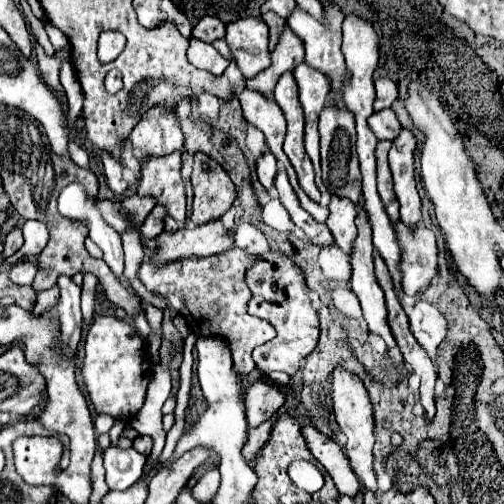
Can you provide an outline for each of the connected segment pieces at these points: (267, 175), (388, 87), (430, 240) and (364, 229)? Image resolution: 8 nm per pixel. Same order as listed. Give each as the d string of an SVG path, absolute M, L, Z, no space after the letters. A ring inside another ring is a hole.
M265 149L265 153L257 159L257 177L259 177L259 181L261 181L261 185L265 187L265 189L269 189L269 187L273 187L273 179L275 179L275 173L277 173L277 165L275 165L275 155L269 151L269 149Z
M375 79L375 89L377 89L375 111L391 107L391 103L397 99L397 83L393 83L391 79Z
M401 221L393 223L395 235L403 249L399 271L403 273L403 293L417 295L437 275L437 245L435 235L423 227L407 227Z
M359 197L359 203L357 203L357 229L359 229L359 235L355 239L355 245L353 245L353 251L351 251L351 279L349 279L349 285L353 289L353 293L359 297L359 303L361 303L361 309L363 309L363 319L367 321L367 327L371 333L379 335L387 349L393 349L395 347L395 339L393 339L393 333L387 325L387 309L385 309L385 299L383 299L383 291L381 287L377 285L377 279L375 279L375 273L373 273L373 243L371 243L371 225L367 221L367 213L363 209L365 201L363 197Z

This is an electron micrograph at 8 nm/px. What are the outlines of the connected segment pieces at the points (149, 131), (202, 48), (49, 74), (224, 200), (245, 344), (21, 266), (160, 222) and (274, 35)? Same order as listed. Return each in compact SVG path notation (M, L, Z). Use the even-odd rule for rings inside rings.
M149 109L143 115L143 121L139 121L139 125L133 129L129 141L135 149L135 157L139 159L139 163L147 161L147 157L185 151L181 127L171 109Z
M195 37L189 39L189 49L187 49L187 59L191 65L195 65L197 69L203 69L203 71L209 71L213 75L223 75L225 67L229 65L229 59L221 57L219 51L205 43L205 41L197 41Z
M35 41L35 53L37 53L37 65L39 65L39 73L43 77L43 81L55 91L61 95L64 93L64 89L59 83L59 65L61 65L61 59L63 57L69 57L69 47L63 49L63 51L57 51L53 57L47 57L43 47Z
M195 153L195 165L191 173L195 191L191 221L195 225L219 219L235 201L235 185L223 167L203 153Z
M143 247L143 251L145 251L145 259L139 269L139 279L143 281L143 285L151 293L167 299L169 307L185 319L185 323L197 337L213 335L227 341L233 357L233 369L237 375L251 373L255 369L251 351L257 345L263 345L275 337L275 329L267 321L247 313L251 291L247 289L245 273L255 263L255 257L245 253L243 249L231 247L223 255L215 255L207 259L183 259L155 269L149 263L147 247Z
M23 261L23 263L17 263L17 265L11 267L9 277L17 285L27 285L27 281L33 281L35 279L35 273L37 273L37 267L33 263Z
M155 207L149 217L145 219L143 227L141 227L141 235L145 239L156 238L164 230L164 217L167 215L165 207Z
M271 11L263 15L263 21L269 25L269 49L273 51L275 45L277 45L277 41L279 41L279 35L281 35L281 31L285 27L285 21L279 15L271 13Z

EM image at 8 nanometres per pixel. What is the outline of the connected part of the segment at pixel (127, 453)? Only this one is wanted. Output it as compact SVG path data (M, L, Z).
M110 446L103 453L106 483L110 490L125 491L143 475L145 455L135 449Z

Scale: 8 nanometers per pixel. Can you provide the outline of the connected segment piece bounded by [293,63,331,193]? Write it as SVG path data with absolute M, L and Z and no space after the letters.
M301 63L293 71L297 85L299 85L299 97L305 111L305 151L313 161L315 167L315 183L321 193L325 193L325 185L321 181L321 165L319 165L319 131L317 131L317 117L325 107L325 97L331 91L331 81L327 81L325 73L319 73L317 69L311 69L307 63Z

